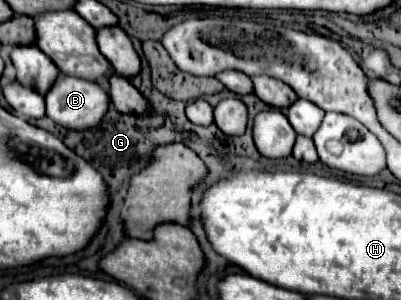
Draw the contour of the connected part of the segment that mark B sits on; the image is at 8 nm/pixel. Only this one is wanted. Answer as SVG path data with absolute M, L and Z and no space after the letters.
M60 72L56 82L52 84L52 88L46 92L46 116L50 116L60 126L82 130L82 128L100 124L100 120L108 108L108 102L110 102L108 94L96 82L76 78L76 76L66 76Z

